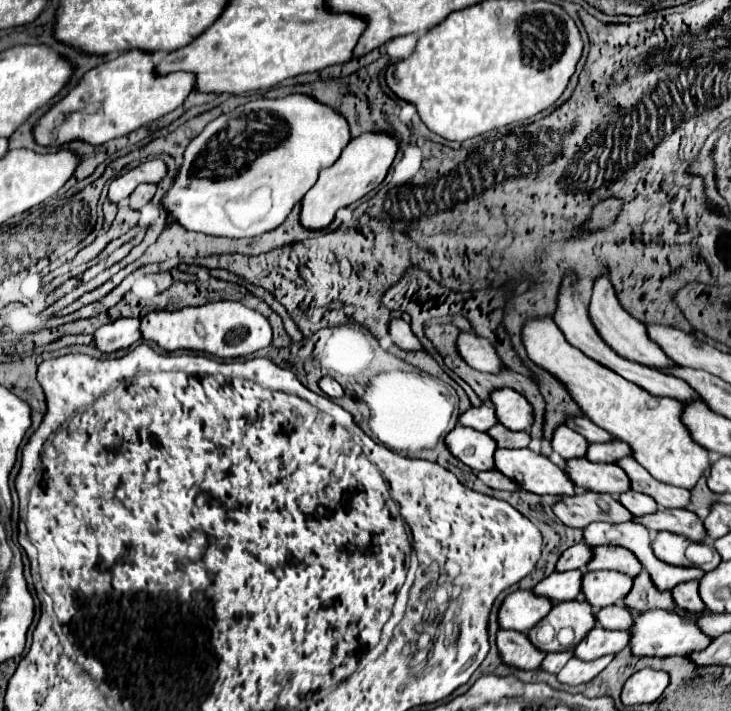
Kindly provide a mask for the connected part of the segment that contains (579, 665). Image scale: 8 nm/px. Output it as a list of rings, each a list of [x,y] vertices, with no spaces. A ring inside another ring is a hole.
[[[612,654],[604,656],[604,658],[598,658],[594,662],[582,662],[582,660],[576,660],[576,658],[570,658],[566,662],[566,666],[562,668],[558,680],[562,684],[570,684],[570,686],[578,686],[578,684],[584,684],[584,682],[590,682],[598,672],[602,672],[610,662],[612,662]]]

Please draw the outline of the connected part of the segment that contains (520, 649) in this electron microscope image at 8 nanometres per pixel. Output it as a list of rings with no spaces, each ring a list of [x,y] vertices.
[[[498,630],[496,646],[502,662],[518,670],[534,670],[546,656],[544,652],[536,650],[536,646],[528,640],[526,634],[514,630]]]

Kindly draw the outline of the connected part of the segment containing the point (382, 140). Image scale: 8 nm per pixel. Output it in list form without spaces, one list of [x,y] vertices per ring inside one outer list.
[[[362,134],[348,142],[336,164],[320,172],[318,182],[306,192],[304,200],[300,202],[300,224],[308,230],[324,230],[332,220],[338,208],[344,208],[362,196],[366,196],[370,190],[374,190],[384,178],[386,172],[398,152],[398,140],[388,134]]]

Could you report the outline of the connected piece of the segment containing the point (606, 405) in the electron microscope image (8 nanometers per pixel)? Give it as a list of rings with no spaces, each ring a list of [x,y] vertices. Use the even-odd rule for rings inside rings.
[[[550,316],[528,318],[522,326],[522,344],[528,358],[536,366],[556,376],[556,380],[560,380],[564,388],[568,388],[568,394],[578,402],[584,416],[610,432],[614,438],[624,440],[632,448],[632,458],[640,466],[644,466],[656,480],[690,490],[710,466],[708,452],[692,442],[688,428],[680,420],[680,402],[672,398],[652,396],[644,388],[590,360],[586,354],[566,342],[564,334]]]

